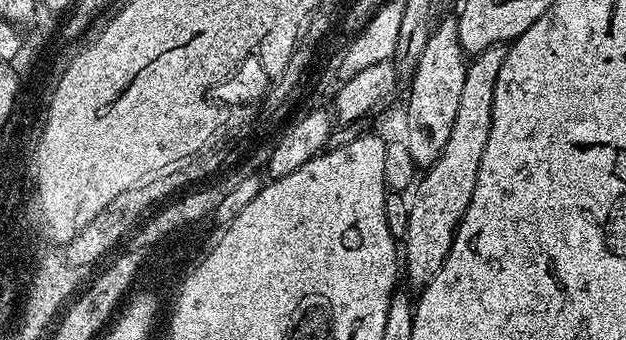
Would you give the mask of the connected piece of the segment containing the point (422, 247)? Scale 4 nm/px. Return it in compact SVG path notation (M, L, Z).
M500 45L485 49L468 62L461 102L449 141L445 141L441 157L437 157L433 166L422 172L410 192L407 209L409 225L401 243L401 259L405 264L405 279L415 289L426 287L433 277L437 277L455 240L455 230L469 209L469 201L477 185L477 169L481 169L481 156L485 154L485 145L489 141L489 125L493 121L493 89L497 89L497 73L501 73L506 56L507 47Z

